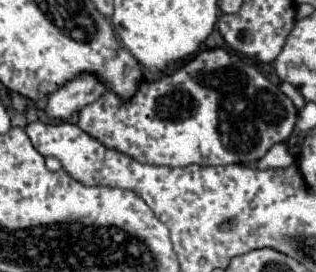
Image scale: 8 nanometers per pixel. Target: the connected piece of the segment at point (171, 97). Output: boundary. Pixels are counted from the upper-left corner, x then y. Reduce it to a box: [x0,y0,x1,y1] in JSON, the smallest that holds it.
[77,47,299,167]

